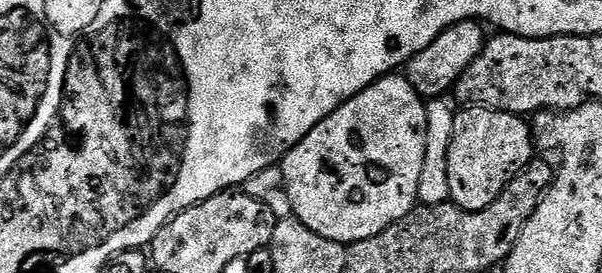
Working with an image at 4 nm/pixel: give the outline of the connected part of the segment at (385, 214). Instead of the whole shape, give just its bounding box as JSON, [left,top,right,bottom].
[282,74,427,246]

